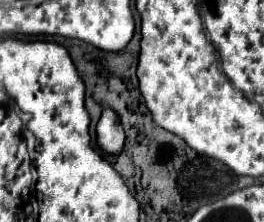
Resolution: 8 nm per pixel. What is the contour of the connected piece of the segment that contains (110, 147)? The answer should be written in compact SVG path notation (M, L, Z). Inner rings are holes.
M104 109L96 133L98 133L96 141L98 141L98 147L102 151L106 151L108 155L118 155L122 151L126 135L124 135L124 129L118 123L118 117L114 115L114 111Z

